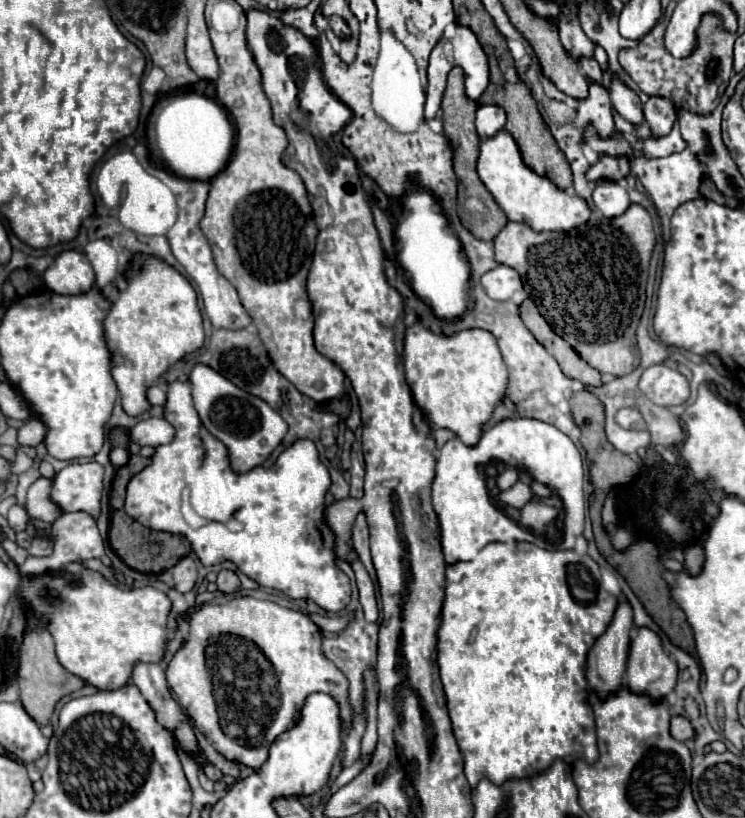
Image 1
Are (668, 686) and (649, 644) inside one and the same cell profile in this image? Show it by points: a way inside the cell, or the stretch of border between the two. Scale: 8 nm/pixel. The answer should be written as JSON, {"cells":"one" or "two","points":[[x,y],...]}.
{"cells":"one","points":[[670,665]]}

